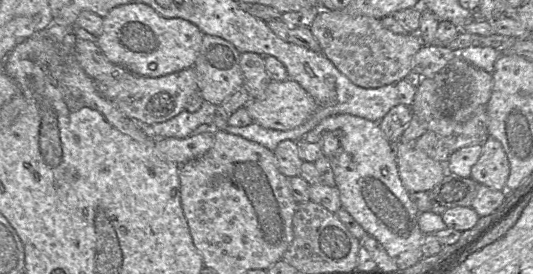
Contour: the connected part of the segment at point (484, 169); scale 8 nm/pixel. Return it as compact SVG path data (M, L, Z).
M489 136L482 144L482 154L471 169L471 179L478 184L501 191L510 172L508 157L497 139Z

